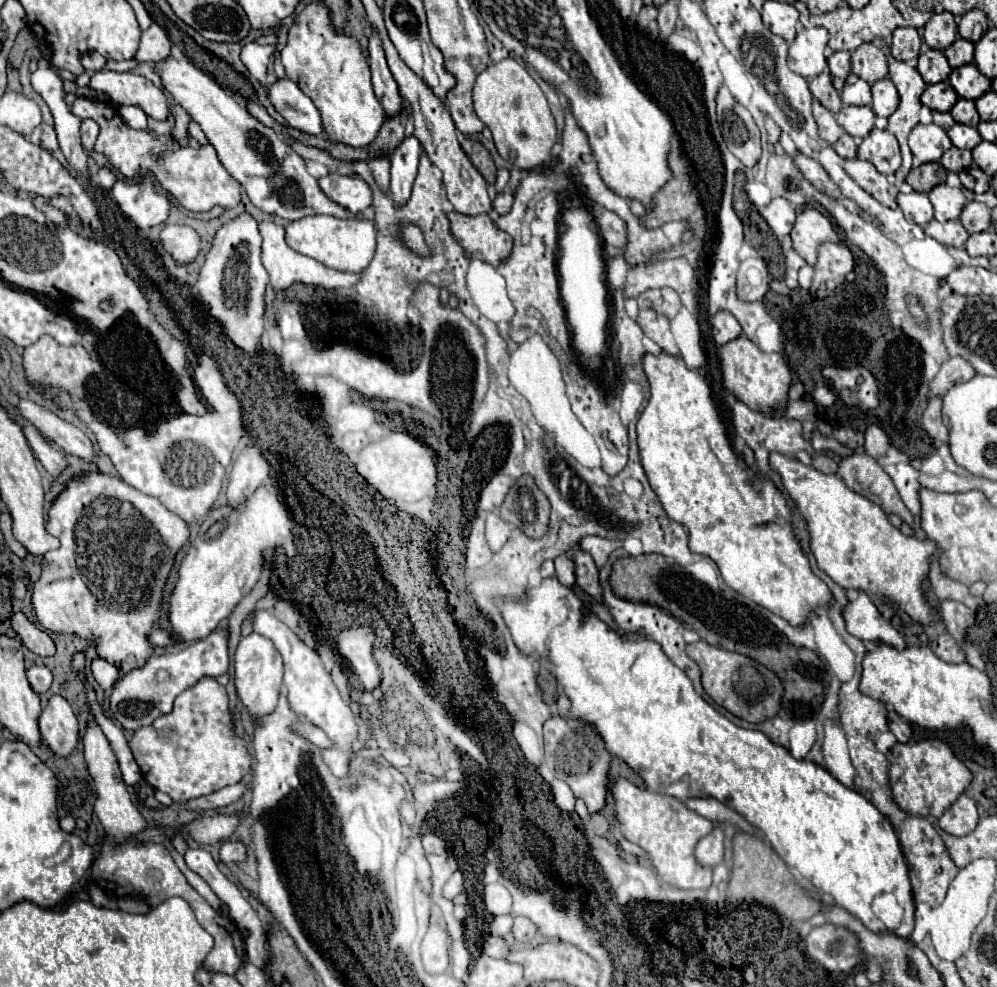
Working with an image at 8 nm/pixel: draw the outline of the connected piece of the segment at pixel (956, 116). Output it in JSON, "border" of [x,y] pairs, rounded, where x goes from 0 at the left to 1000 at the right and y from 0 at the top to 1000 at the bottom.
{"border":[[[962,99],[952,116],[962,126],[970,126],[970,128],[980,128],[982,126],[982,116],[978,113],[978,103],[976,101]]]}

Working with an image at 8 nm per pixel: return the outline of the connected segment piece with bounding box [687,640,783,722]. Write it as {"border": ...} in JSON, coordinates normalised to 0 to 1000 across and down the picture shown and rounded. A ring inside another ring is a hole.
{"border":[[[705,648],[691,652],[689,665],[697,669],[699,675],[703,677],[703,691],[707,701],[715,707],[717,713],[729,717],[735,725],[749,732],[765,732],[769,727],[775,727],[781,721],[785,693],[773,679],[769,679],[761,671],[745,663],[725,659],[721,655],[713,655]]]}

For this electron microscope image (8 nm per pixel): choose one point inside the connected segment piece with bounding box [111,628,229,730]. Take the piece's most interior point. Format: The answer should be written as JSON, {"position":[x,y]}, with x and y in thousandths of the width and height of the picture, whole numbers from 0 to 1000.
{"position":[146,702]}

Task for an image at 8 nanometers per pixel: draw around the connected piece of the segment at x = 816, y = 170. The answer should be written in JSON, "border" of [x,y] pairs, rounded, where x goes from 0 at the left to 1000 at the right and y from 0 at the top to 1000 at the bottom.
{"border":[[[799,154],[797,166],[801,168],[801,172],[805,174],[805,178],[807,178],[811,184],[815,184],[815,186],[825,186],[827,193],[842,203],[842,195],[838,195],[838,186],[834,186],[834,182],[829,182],[829,174],[825,174],[825,170],[821,170],[821,166],[817,166],[817,162],[809,162],[809,158],[805,158],[803,154]]]}

